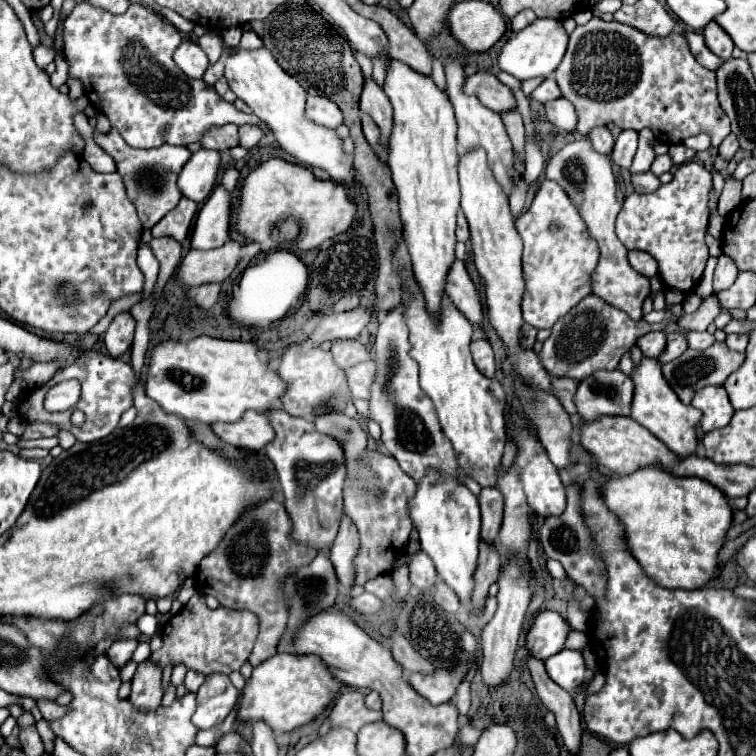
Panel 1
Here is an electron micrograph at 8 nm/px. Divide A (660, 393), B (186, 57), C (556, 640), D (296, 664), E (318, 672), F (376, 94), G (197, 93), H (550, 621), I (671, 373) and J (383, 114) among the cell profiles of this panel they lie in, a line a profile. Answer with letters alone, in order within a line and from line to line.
A
B
C H
D E
F J
G
I

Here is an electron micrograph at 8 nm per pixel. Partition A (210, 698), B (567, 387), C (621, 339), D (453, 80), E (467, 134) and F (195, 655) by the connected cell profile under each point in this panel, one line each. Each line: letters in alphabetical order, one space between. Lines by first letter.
A
B
C
D E
F

